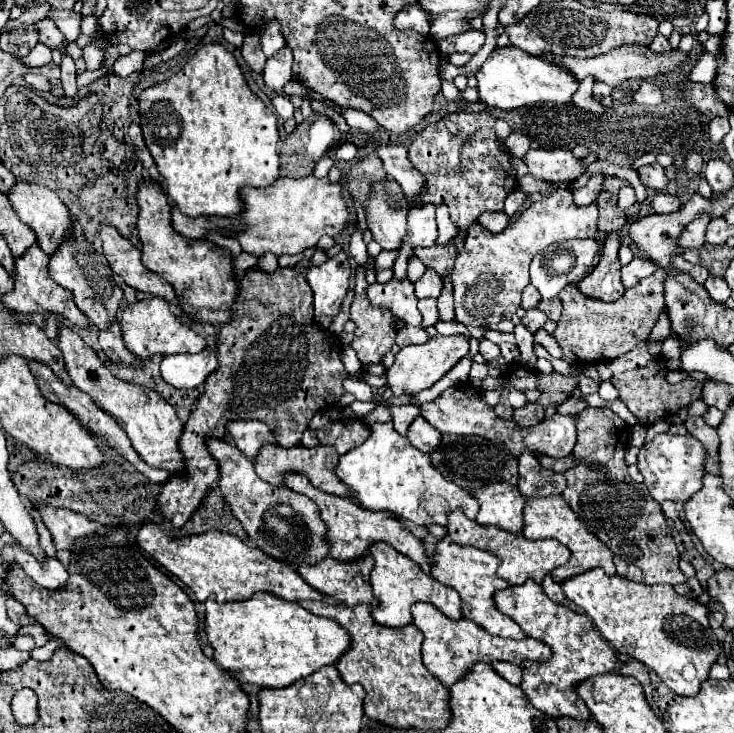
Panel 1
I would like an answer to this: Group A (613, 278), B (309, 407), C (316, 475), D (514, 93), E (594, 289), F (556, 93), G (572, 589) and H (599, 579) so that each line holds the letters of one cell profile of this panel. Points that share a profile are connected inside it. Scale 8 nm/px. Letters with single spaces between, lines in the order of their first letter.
A E
B
C
D F
G H

